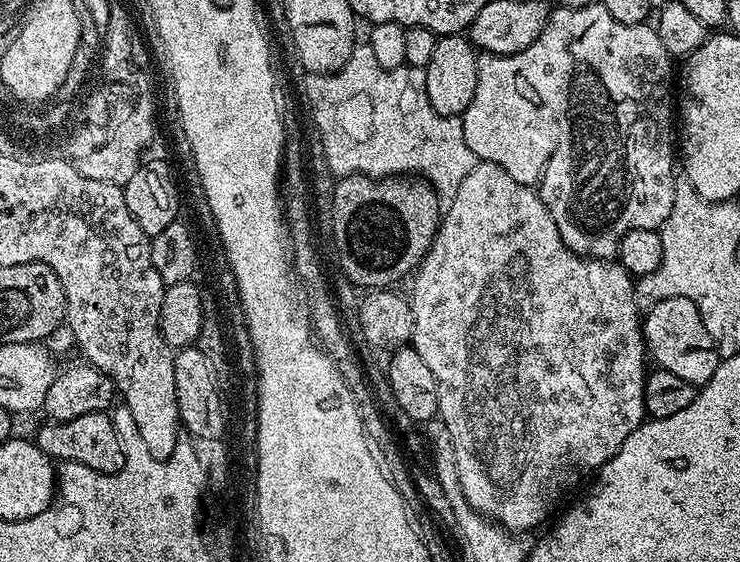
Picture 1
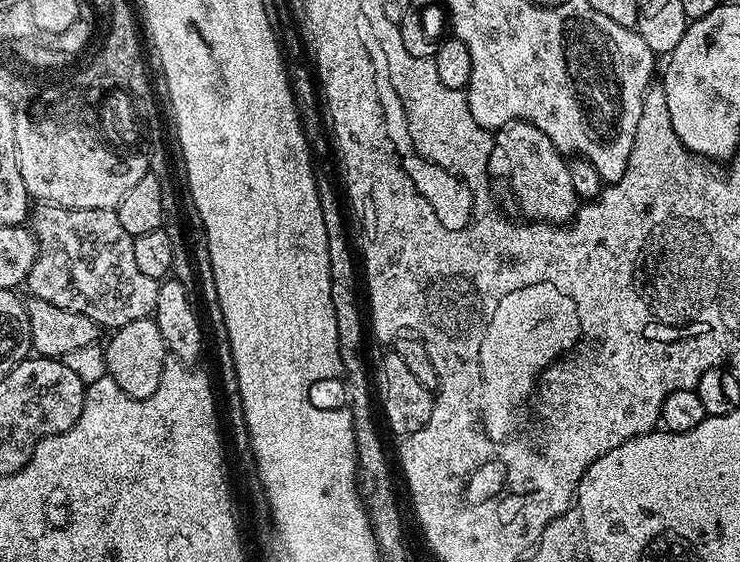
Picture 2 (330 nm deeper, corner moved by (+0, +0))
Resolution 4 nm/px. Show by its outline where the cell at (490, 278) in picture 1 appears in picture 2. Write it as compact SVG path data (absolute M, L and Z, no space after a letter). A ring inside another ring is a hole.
M515 120L495 129L488 171L493 177L505 176L508 179L529 221L564 226L576 215L578 197L574 182L570 182L568 160L563 152L557 150L554 142L550 142L550 138L538 130L538 126L525 120Z

